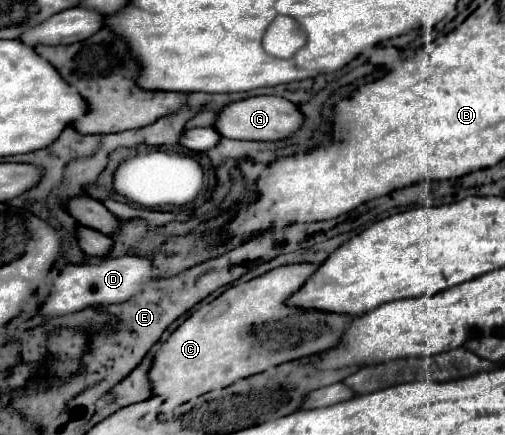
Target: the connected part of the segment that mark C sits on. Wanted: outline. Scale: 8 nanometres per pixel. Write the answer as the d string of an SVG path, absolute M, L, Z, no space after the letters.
M315 264L275 268L251 282L229 288L213 302L195 310L171 332L153 358L149 368L153 396L165 398L169 408L175 408L205 392L227 388L241 378L331 348L353 320L351 316L291 308L285 304L285 298L297 292L315 268Z

